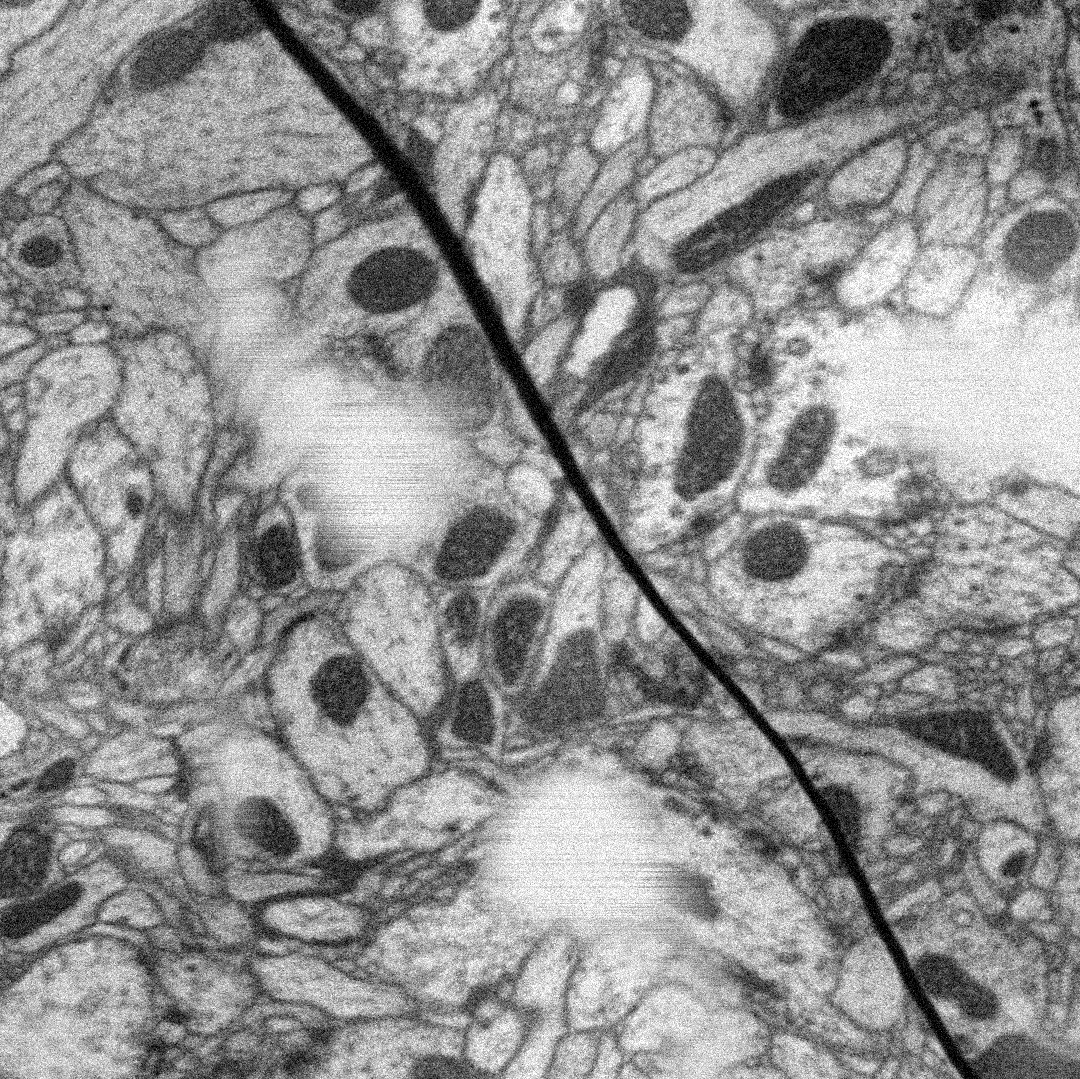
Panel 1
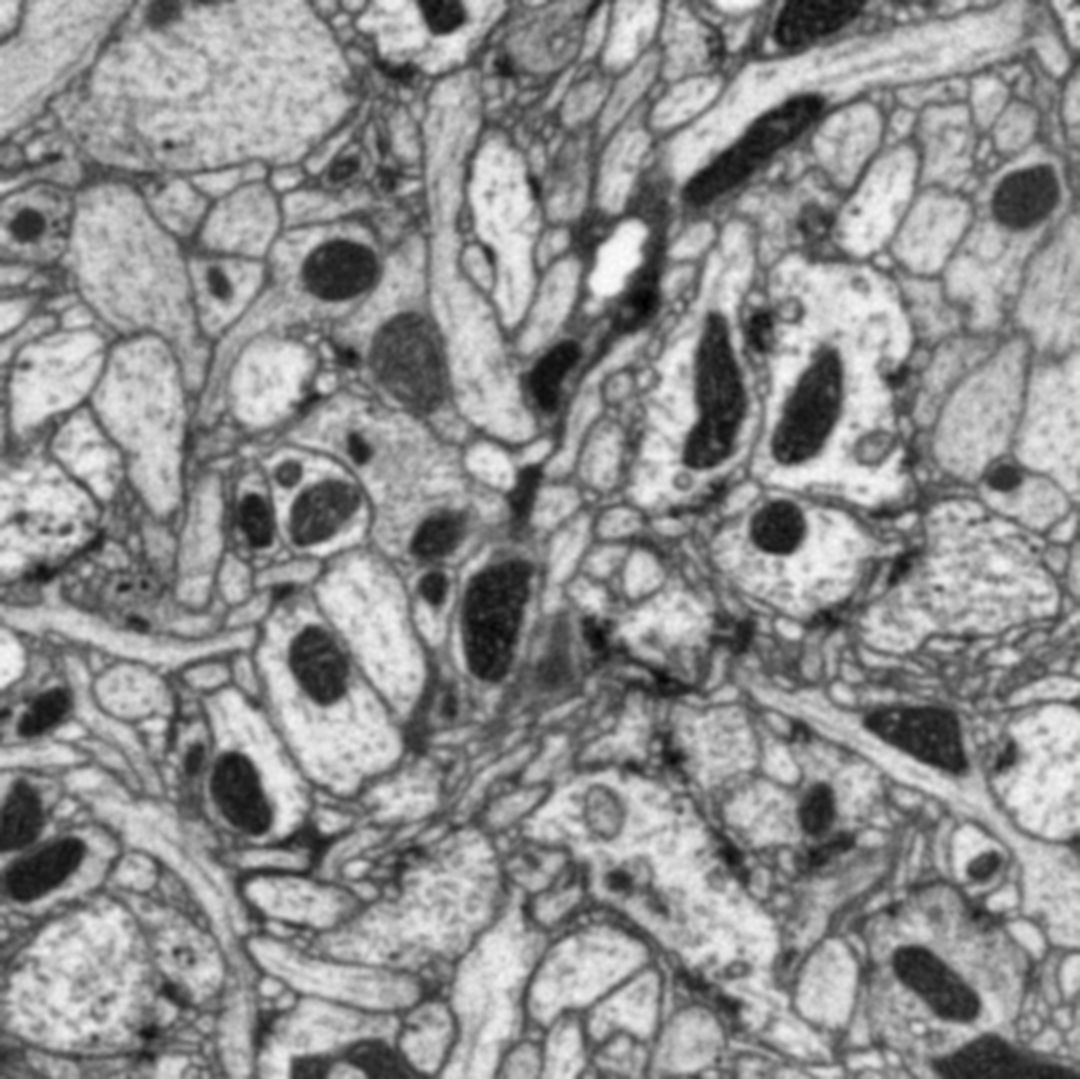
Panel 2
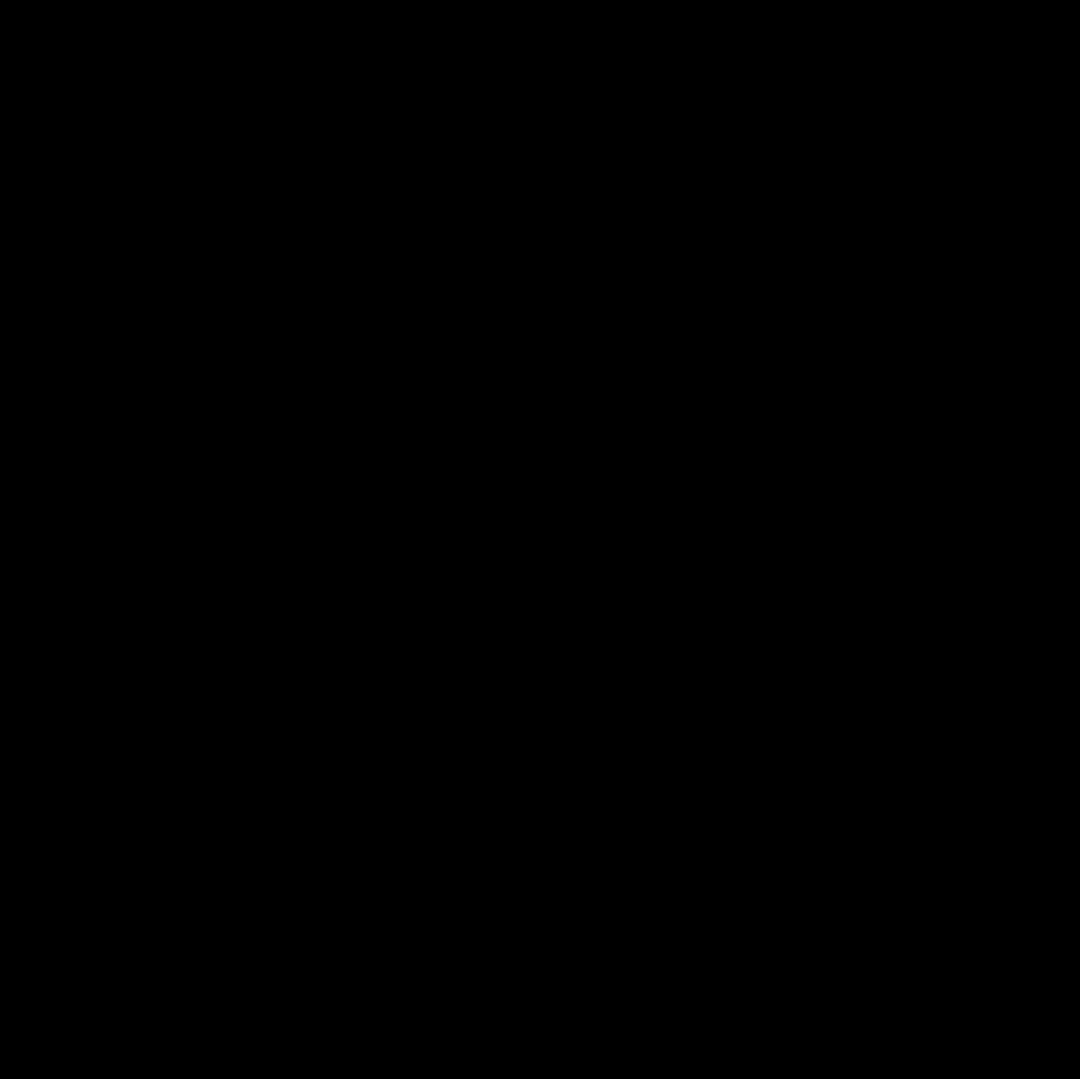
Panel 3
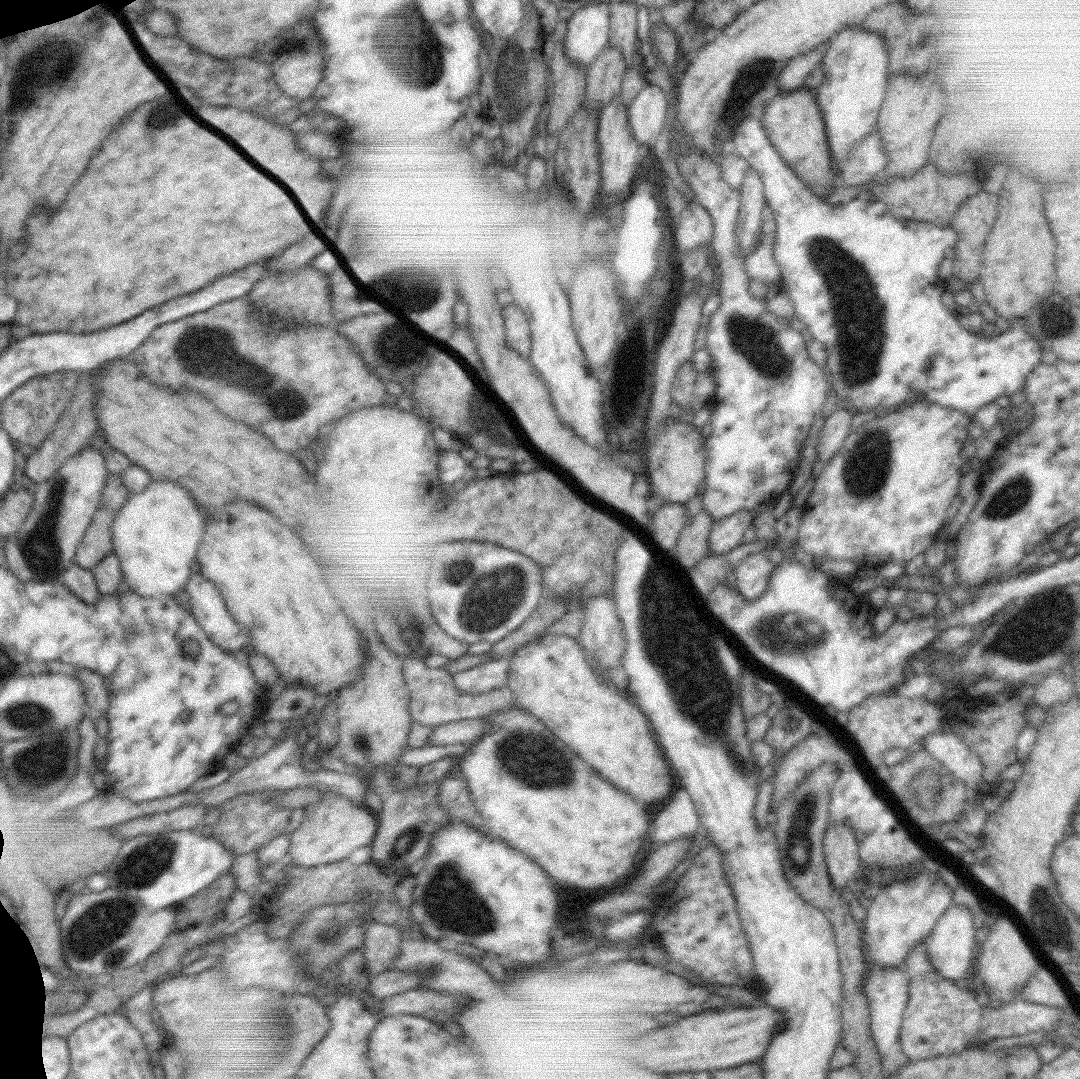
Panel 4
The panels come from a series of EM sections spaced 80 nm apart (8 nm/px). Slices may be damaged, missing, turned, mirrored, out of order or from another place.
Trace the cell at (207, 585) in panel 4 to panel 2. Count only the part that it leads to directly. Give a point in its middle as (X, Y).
(79, 443)

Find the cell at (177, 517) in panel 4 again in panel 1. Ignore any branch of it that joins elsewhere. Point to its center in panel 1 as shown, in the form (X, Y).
(78, 382)

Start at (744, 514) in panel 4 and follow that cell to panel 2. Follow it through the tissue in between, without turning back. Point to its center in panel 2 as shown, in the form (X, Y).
(620, 523)

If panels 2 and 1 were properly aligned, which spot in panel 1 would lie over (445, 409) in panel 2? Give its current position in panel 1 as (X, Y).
(488, 422)

